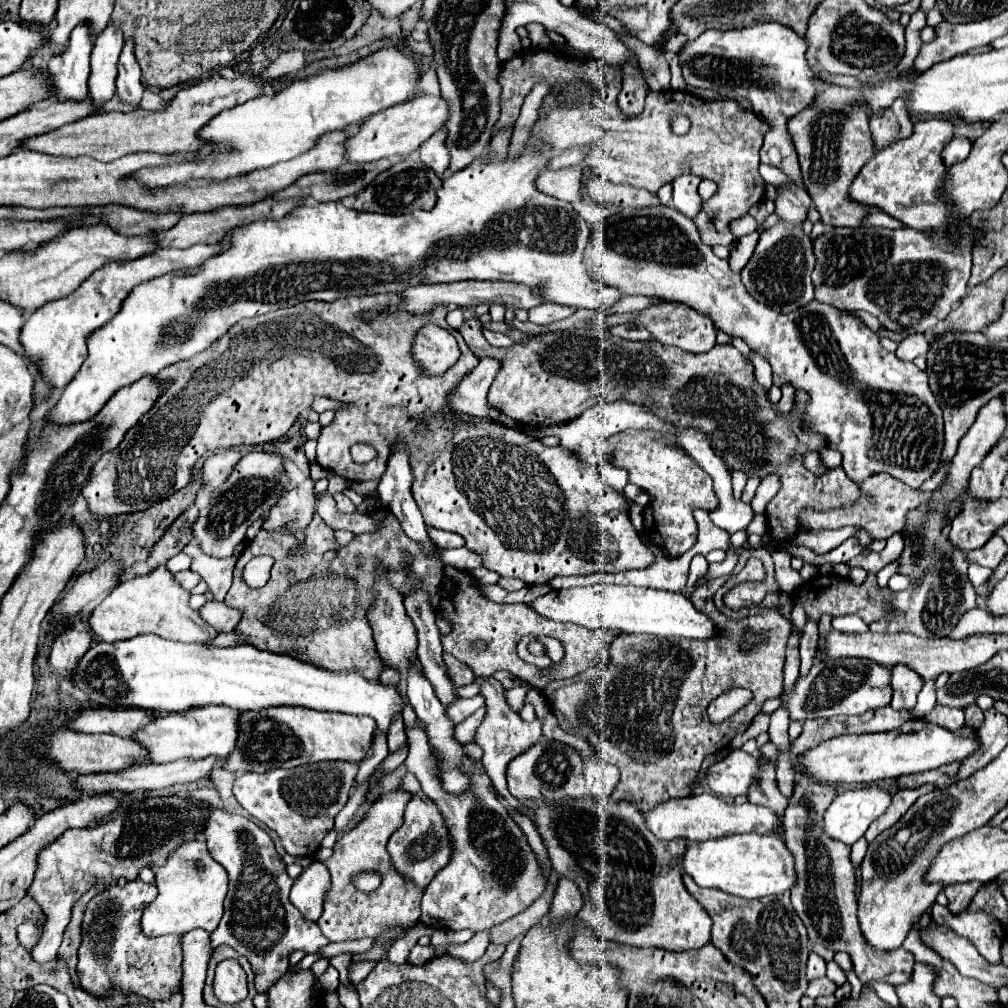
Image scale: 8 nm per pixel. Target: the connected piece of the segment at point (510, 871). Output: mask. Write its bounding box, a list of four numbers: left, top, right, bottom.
[402,705,546,933]

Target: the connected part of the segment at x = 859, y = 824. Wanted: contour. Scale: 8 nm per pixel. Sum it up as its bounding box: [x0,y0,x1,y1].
[824,787,892,845]

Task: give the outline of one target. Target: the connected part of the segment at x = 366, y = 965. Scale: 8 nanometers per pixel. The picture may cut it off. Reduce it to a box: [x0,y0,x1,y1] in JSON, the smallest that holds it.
[348,961,376,985]

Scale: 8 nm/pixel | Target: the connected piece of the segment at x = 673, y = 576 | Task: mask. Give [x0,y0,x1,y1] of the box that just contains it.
[606,551,690,591]

